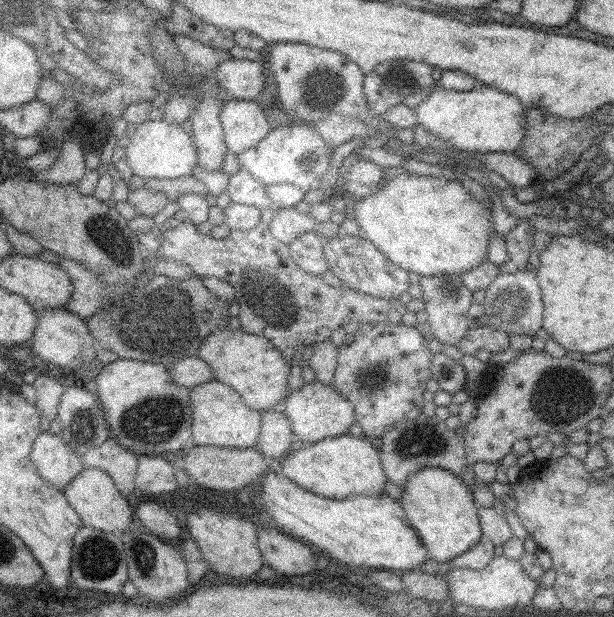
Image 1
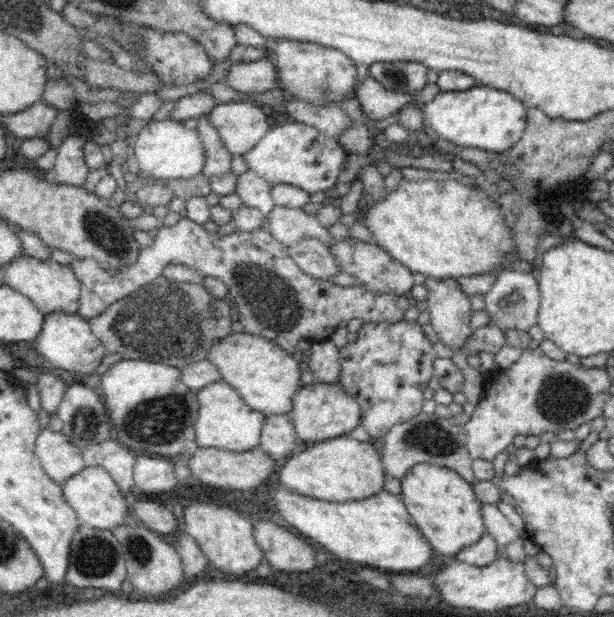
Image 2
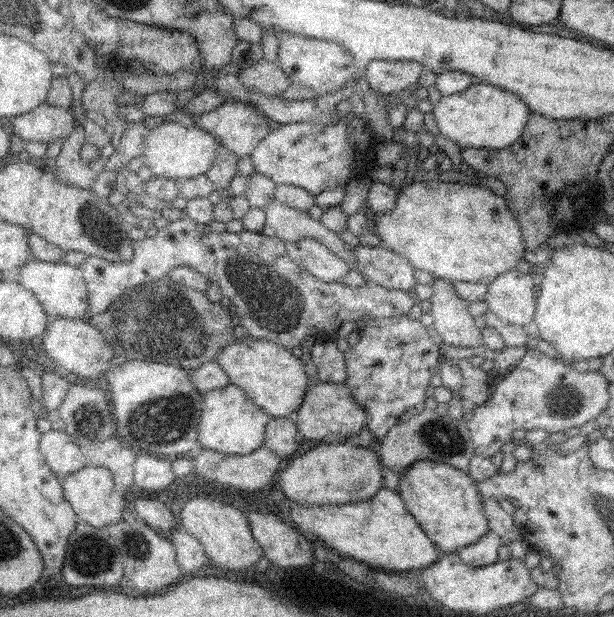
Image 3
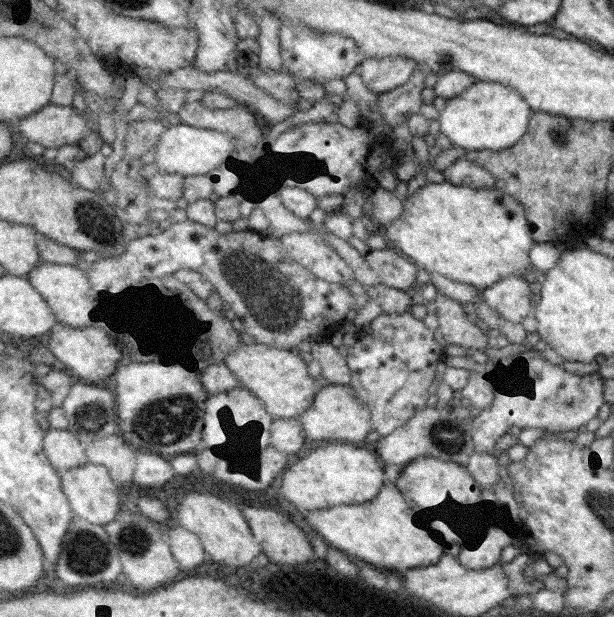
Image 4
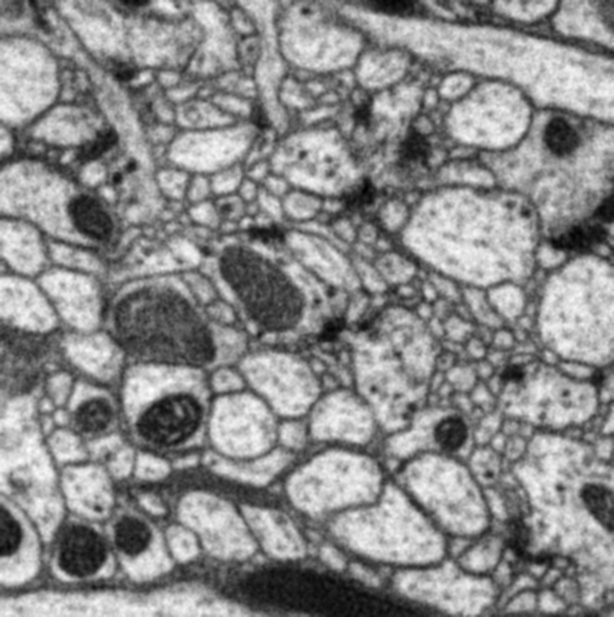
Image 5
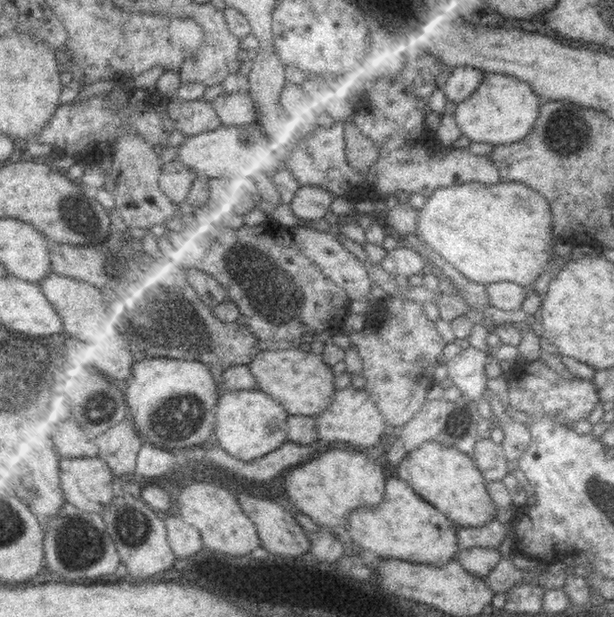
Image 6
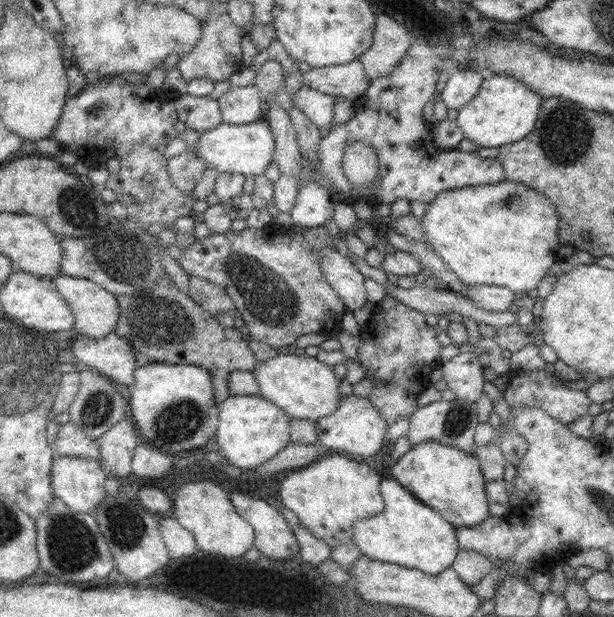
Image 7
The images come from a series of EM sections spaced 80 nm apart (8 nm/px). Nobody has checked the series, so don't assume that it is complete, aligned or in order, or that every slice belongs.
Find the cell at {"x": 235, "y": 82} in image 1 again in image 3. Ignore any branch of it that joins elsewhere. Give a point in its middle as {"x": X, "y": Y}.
{"x": 267, "y": 78}

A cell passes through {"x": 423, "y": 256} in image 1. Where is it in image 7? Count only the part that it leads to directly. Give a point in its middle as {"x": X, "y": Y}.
{"x": 505, "y": 235}

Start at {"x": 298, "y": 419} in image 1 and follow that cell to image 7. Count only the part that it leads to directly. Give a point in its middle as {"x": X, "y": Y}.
{"x": 357, "y": 429}

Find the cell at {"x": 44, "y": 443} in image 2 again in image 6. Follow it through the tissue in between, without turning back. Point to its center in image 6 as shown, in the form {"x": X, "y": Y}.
{"x": 71, "y": 442}

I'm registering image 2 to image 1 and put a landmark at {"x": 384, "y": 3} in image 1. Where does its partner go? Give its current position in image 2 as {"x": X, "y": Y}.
{"x": 384, "y": 3}

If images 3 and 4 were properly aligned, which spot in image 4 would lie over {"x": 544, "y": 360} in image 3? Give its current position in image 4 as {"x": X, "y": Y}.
{"x": 544, "y": 360}

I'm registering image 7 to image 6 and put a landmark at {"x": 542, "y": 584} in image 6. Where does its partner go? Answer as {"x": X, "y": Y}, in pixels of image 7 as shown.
{"x": 538, "y": 588}

